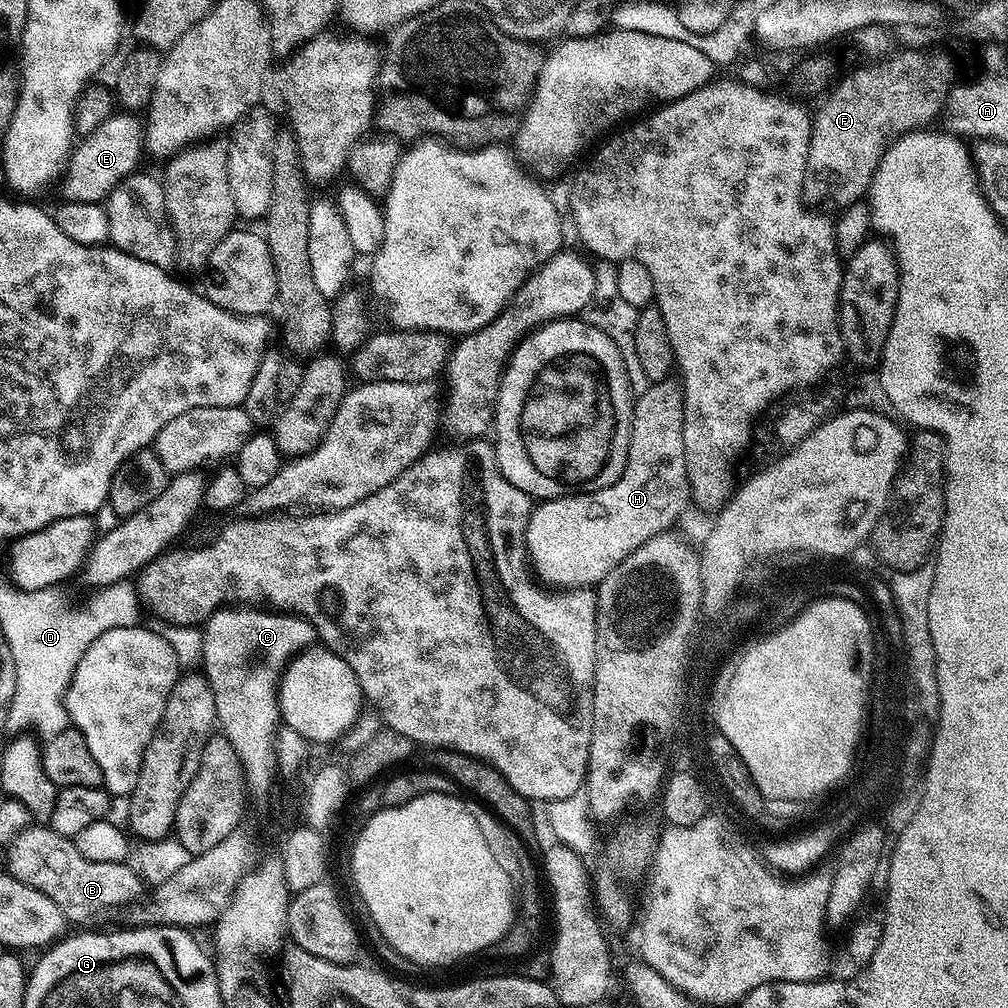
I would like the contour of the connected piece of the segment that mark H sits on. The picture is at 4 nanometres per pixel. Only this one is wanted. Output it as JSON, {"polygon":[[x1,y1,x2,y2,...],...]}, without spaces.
{"polygon":[[669,378,649,383,646,394,635,397,632,406,632,429,628,443,628,457,621,476,610,486,597,492,578,492,574,496,559,496,553,500,541,500,533,507,528,519,524,539,526,555,531,571,541,585,553,584,556,590,588,590,625,560,638,546,650,538,669,531,672,523,690,504,690,485,686,450,682,430,684,429,684,390,675,379]]}

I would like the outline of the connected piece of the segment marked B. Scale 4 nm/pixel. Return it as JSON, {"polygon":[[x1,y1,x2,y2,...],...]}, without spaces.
{"polygon":[[30,826,7,847,7,875,18,878,18,882,26,882,26,886,34,886,34,890,42,890,64,912,65,921,72,920,76,926,96,926,99,920,115,914,119,908,132,904,146,888,145,881,134,871,128,862,90,862,90,858,82,858,78,854,75,843,69,837,58,834,50,826]]}

